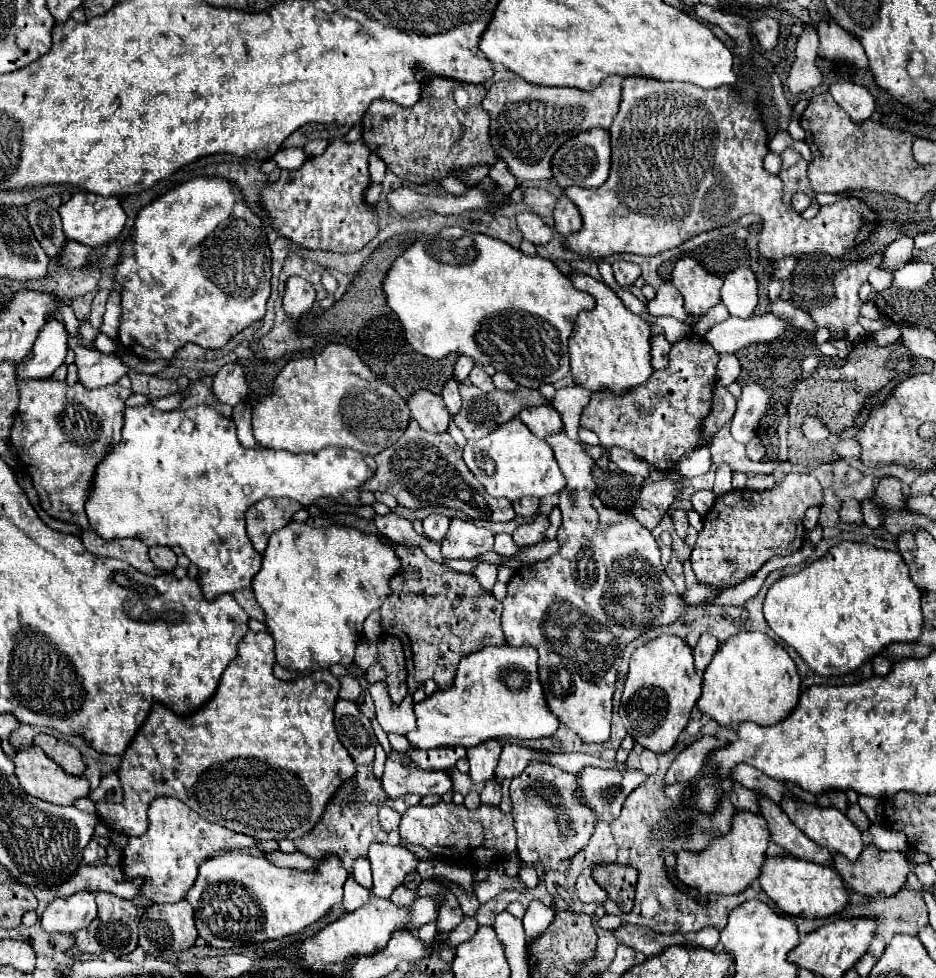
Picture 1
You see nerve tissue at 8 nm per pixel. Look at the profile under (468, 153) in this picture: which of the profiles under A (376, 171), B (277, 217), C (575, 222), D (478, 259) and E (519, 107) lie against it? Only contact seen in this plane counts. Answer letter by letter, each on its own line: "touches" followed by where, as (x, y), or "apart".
A: touches (380, 158)
B: touches (366, 145)
C: apart
D: apart
E: touches (488, 124)

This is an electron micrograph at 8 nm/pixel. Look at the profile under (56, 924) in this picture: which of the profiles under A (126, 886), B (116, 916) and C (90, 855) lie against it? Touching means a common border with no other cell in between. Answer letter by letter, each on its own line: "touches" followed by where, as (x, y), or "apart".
A: touches (75, 892)
B: touches (94, 918)
C: apart

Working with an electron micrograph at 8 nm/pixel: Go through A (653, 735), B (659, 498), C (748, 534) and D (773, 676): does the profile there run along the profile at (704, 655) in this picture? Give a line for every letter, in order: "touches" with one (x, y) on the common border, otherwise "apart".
A: touches (694, 663)
B: apart
C: apart
D: touches (712, 658)

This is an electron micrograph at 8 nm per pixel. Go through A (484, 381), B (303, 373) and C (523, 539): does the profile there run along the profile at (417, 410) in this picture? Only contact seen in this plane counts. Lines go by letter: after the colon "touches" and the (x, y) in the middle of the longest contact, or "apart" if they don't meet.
A: apart
B: touches (409, 409)
C: apart

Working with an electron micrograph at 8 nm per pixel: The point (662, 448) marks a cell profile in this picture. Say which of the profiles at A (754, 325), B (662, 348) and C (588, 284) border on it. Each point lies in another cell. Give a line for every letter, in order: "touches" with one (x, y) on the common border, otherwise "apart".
A: touches (711, 345)
B: touches (668, 360)
C: touches (626, 392)

